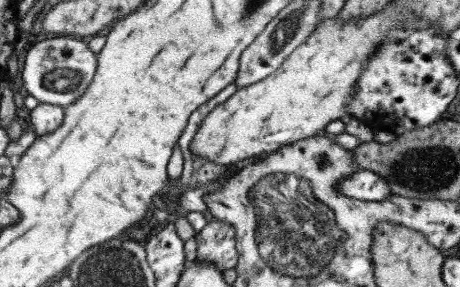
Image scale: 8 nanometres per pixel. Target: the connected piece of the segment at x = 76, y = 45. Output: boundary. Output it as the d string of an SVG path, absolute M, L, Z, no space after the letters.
M53 36L39 40L25 53L20 72L22 85L37 101L65 108L88 88L98 64L97 58L98 54L91 52L87 44L77 38Z

